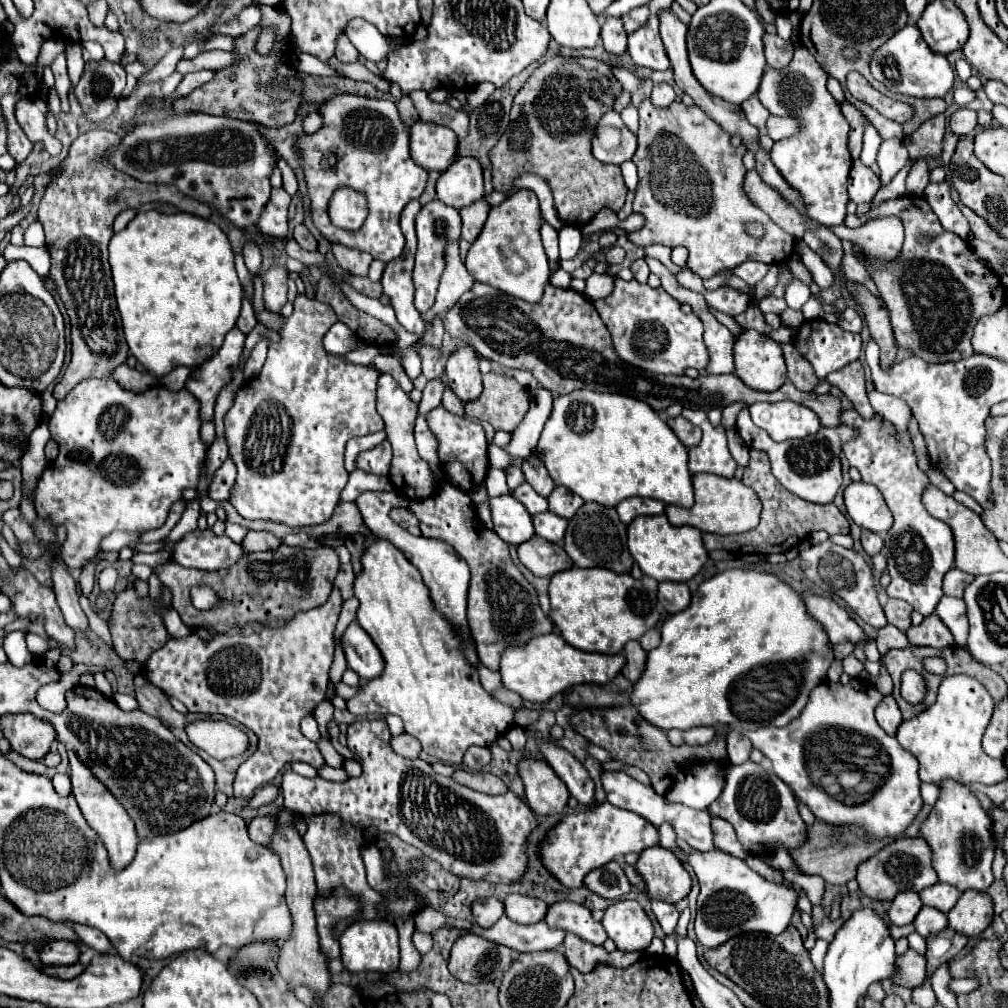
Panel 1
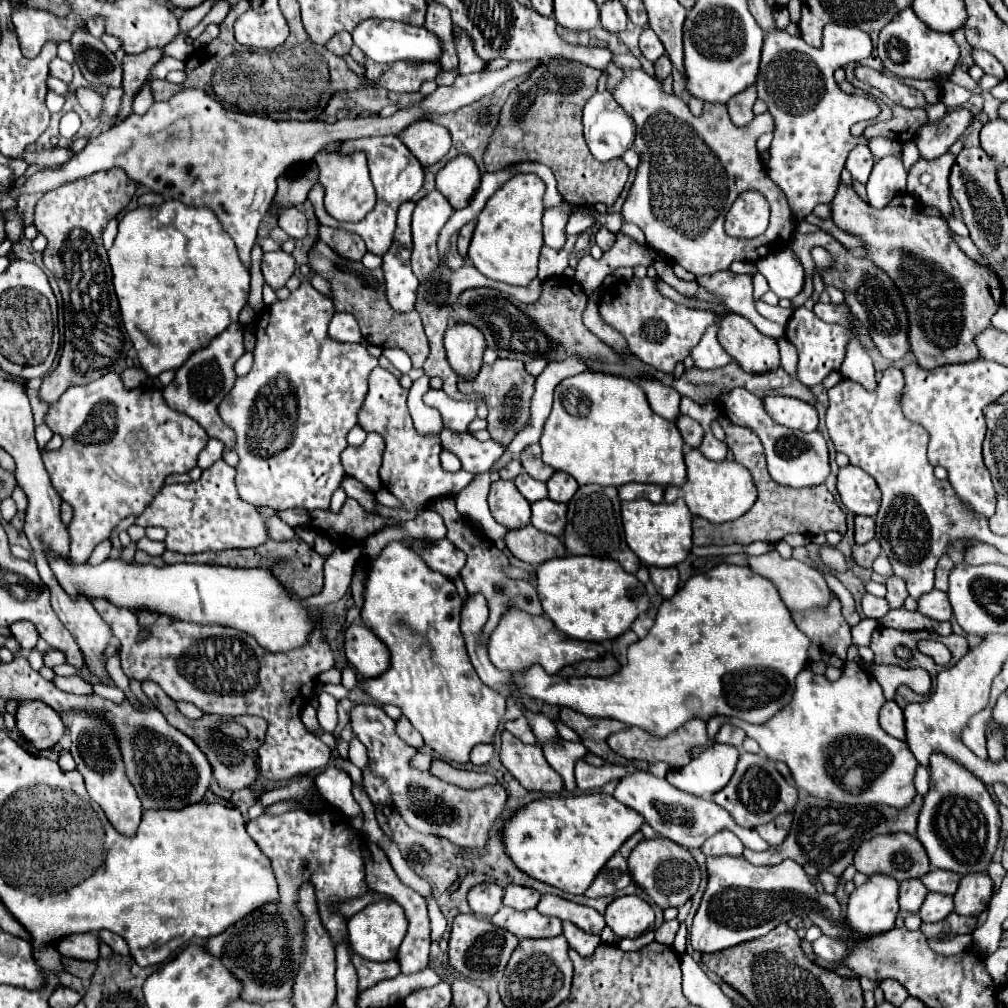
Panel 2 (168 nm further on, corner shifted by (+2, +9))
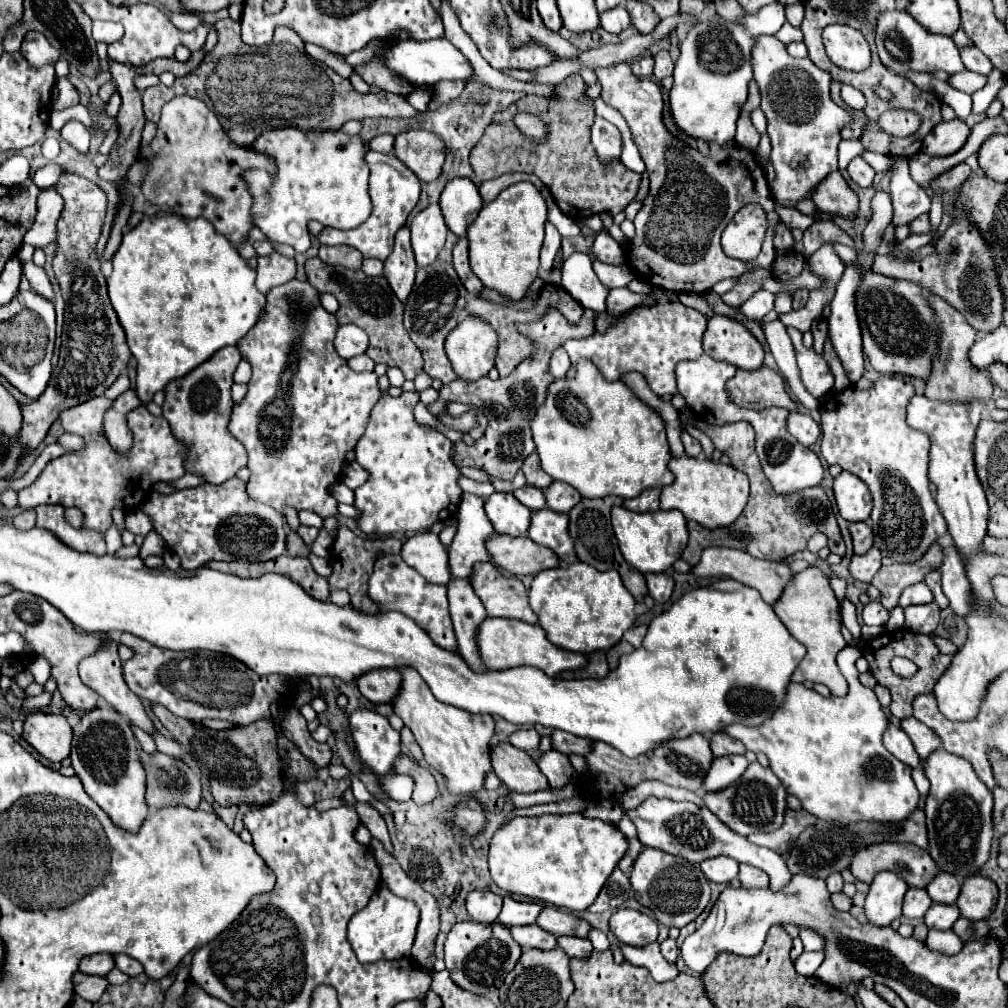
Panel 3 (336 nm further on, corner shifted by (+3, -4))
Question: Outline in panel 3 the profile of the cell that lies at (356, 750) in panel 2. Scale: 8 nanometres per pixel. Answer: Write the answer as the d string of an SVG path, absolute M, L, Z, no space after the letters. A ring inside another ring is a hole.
M356 802L354 805L360 821L370 829L372 837L380 839L384 843L384 847L392 853L392 843L390 843L390 835L388 835L388 829L386 829L386 823L382 819L382 815L372 807L369 803Z

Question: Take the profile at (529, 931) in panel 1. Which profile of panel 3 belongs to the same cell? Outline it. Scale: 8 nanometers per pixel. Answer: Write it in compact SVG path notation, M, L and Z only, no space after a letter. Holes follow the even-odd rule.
M524 925L524 927L510 927L512 937L520 943L522 949L554 949L556 947L556 937L538 925Z

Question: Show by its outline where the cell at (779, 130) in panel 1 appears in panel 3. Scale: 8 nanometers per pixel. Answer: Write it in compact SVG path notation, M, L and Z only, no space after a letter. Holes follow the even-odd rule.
M626 63L596 69L596 75L602 85L604 103L620 111L626 119L632 141L646 163L646 171L650 171L650 191L634 219L636 237L630 243L634 257L642 257L648 267L662 277L656 281L664 281L662 287L676 293L706 293L726 277L740 277L750 269L770 267L774 261L772 239L780 215L774 209L770 185L756 155L736 141L724 145L708 143L710 155L702 155L698 149L674 137L664 125L664 99L660 87L650 79L636 77ZM748 203L762 205L768 218L762 251L752 265L726 257L720 247L724 227L734 213Z

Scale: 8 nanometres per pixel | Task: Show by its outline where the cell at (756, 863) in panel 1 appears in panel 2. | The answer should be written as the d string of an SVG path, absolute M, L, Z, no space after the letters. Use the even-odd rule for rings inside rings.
M919 794L909 806L901 810L893 806L847 806L847 804L833 804L829 800L819 800L813 796L803 796L795 806L795 820L785 842L765 852L745 850L743 858L757 866L773 866L791 858L801 866L815 866L817 870L841 876L843 870L853 862L853 854L857 852L861 842L877 834L891 834L891 832L917 834L917 816L921 806L923 796Z

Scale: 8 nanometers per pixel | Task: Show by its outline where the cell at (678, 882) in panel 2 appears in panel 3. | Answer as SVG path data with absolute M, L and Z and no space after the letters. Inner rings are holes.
M644 849L632 865L630 873L632 889L636 891L636 901L654 913L654 919L666 927L684 927L694 921L710 901L708 879L702 869L688 859L668 855L660 849Z

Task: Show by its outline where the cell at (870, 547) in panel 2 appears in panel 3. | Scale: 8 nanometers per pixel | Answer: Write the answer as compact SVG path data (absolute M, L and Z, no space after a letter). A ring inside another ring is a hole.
M872 547L866 555L852 555L852 561L850 561L850 575L856 579L856 581L862 581L862 583L870 583L872 577L878 573L880 569L880 551L876 547Z

